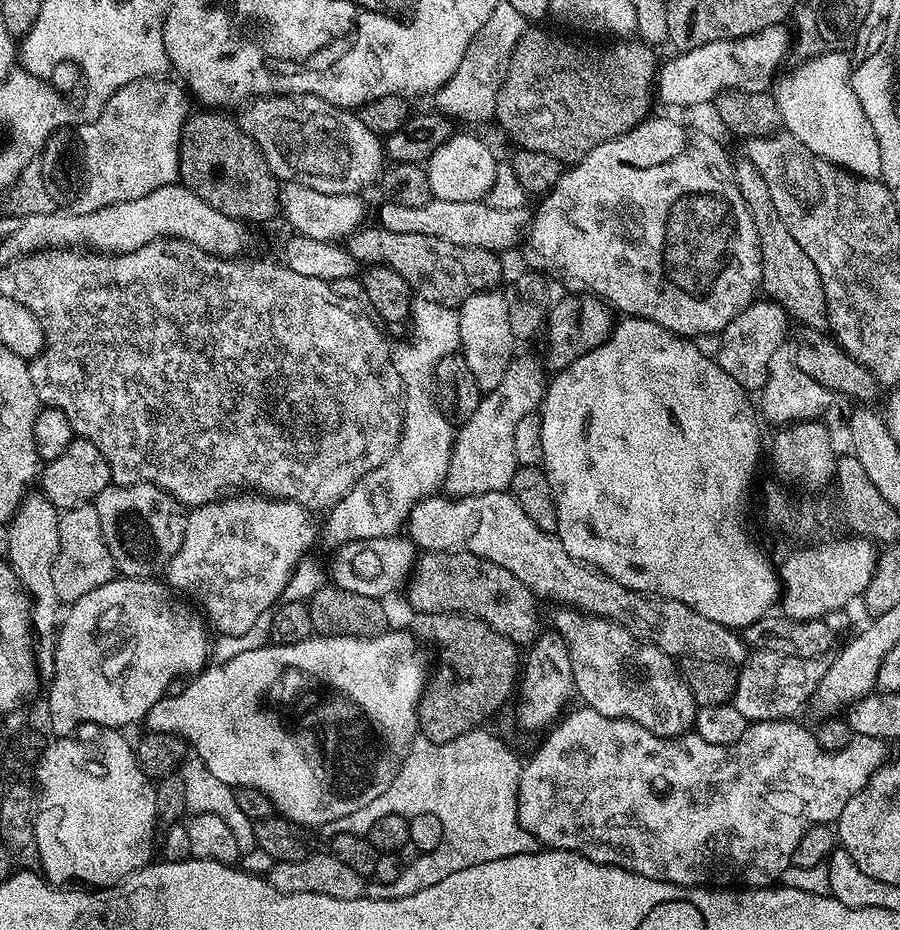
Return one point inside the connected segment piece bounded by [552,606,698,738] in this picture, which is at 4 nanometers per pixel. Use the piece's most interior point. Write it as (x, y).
(619, 675)

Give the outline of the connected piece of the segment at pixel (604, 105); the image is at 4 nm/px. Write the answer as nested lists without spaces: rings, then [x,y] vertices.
[[[540,26],[525,31],[504,69],[494,115],[495,123],[500,123],[516,148],[542,150],[542,154],[558,158],[561,165],[571,166],[586,158],[594,146],[618,138],[649,119],[652,100],[654,104],[657,53],[639,38],[609,44],[612,44],[609,48],[579,48],[552,32],[543,32]]]

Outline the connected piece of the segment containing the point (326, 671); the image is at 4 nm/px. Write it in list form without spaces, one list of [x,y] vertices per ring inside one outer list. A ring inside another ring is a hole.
[[[392,628],[380,636],[313,634],[308,639],[293,644],[268,642],[265,643],[265,648],[248,648],[245,652],[230,657],[225,664],[214,665],[215,663],[213,663],[211,666],[205,667],[203,672],[191,677],[185,683],[188,685],[177,696],[166,694],[158,702],[154,702],[154,706],[150,706],[150,710],[144,716],[143,727],[150,732],[169,732],[175,736],[181,736],[190,745],[195,759],[202,761],[206,770],[210,770],[210,774],[216,775],[220,781],[232,785],[233,789],[257,788],[259,792],[266,794],[266,798],[270,798],[273,809],[283,819],[292,820],[295,824],[303,824],[309,830],[317,830],[316,828],[322,827],[323,824],[344,820],[347,816],[354,815],[355,812],[363,813],[370,806],[370,802],[379,800],[382,794],[386,794],[386,786],[390,786],[390,782],[394,782],[404,757],[408,754],[408,749],[412,747],[412,741],[417,739],[420,700],[424,696],[426,681],[430,676],[430,667],[428,668],[425,652],[420,648],[422,647],[421,641],[411,631],[408,632]],[[284,668],[300,668],[300,672],[304,672],[304,668],[308,668],[308,672],[316,672],[316,676],[324,676],[324,680],[332,680],[332,684],[336,684],[336,688],[344,688],[344,692],[348,692],[348,696],[352,696],[352,700],[356,700],[356,704],[360,704],[360,712],[364,712],[364,716],[348,716],[348,720],[316,720],[316,724],[280,724],[280,720],[276,720],[276,716],[265,714],[258,707],[258,702],[260,695],[269,688],[270,682],[274,682],[274,678],[278,678],[278,674],[282,674]]]

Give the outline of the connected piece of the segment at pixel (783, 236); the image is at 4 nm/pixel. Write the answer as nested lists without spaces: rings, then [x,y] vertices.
[[[746,158],[731,169],[731,179],[738,186],[738,196],[750,210],[750,218],[754,218],[754,230],[758,230],[758,242],[760,243],[760,261],[762,262],[762,278],[760,286],[763,295],[776,304],[781,304],[793,321],[799,322],[805,328],[828,328],[828,307],[826,296],[822,290],[822,278],[818,278],[818,270],[814,262],[810,262],[806,250],[798,246],[798,242],[790,235],[786,222],[778,215],[778,209],[774,207],[774,198],[770,195],[770,189],[766,187],[765,180],[758,166]]]

